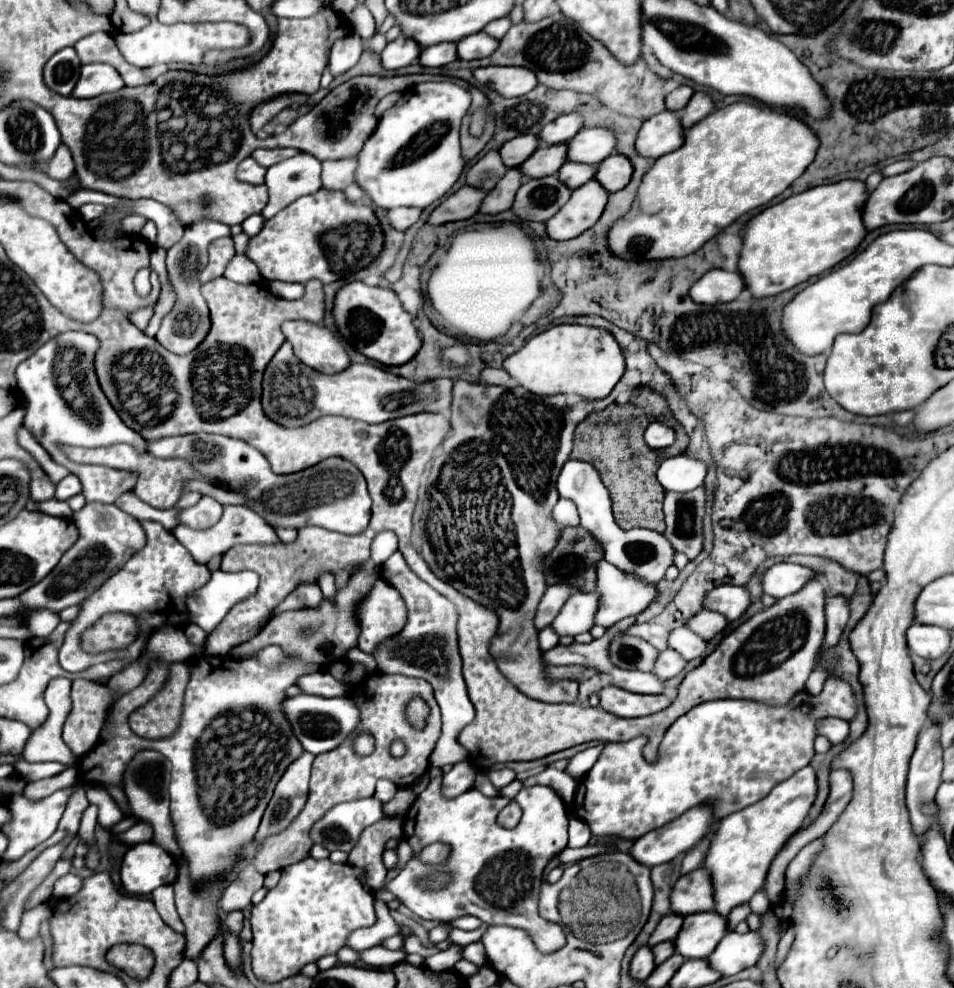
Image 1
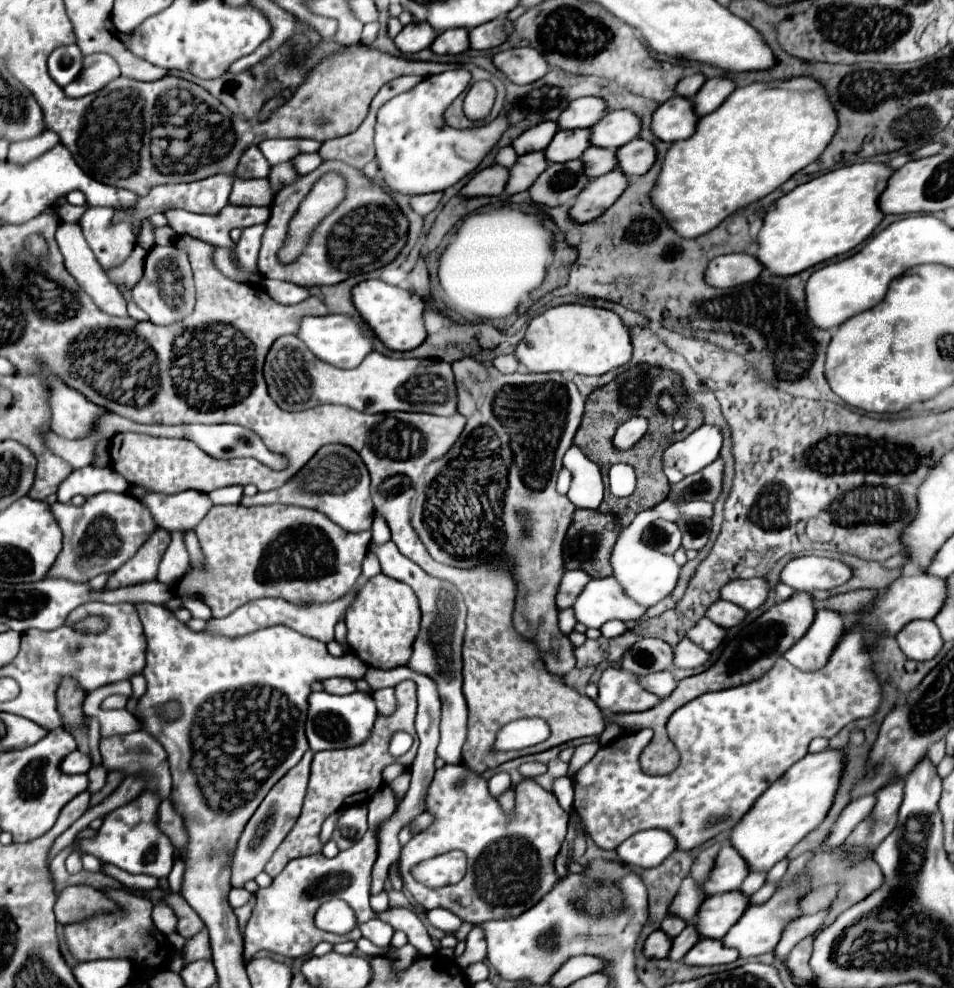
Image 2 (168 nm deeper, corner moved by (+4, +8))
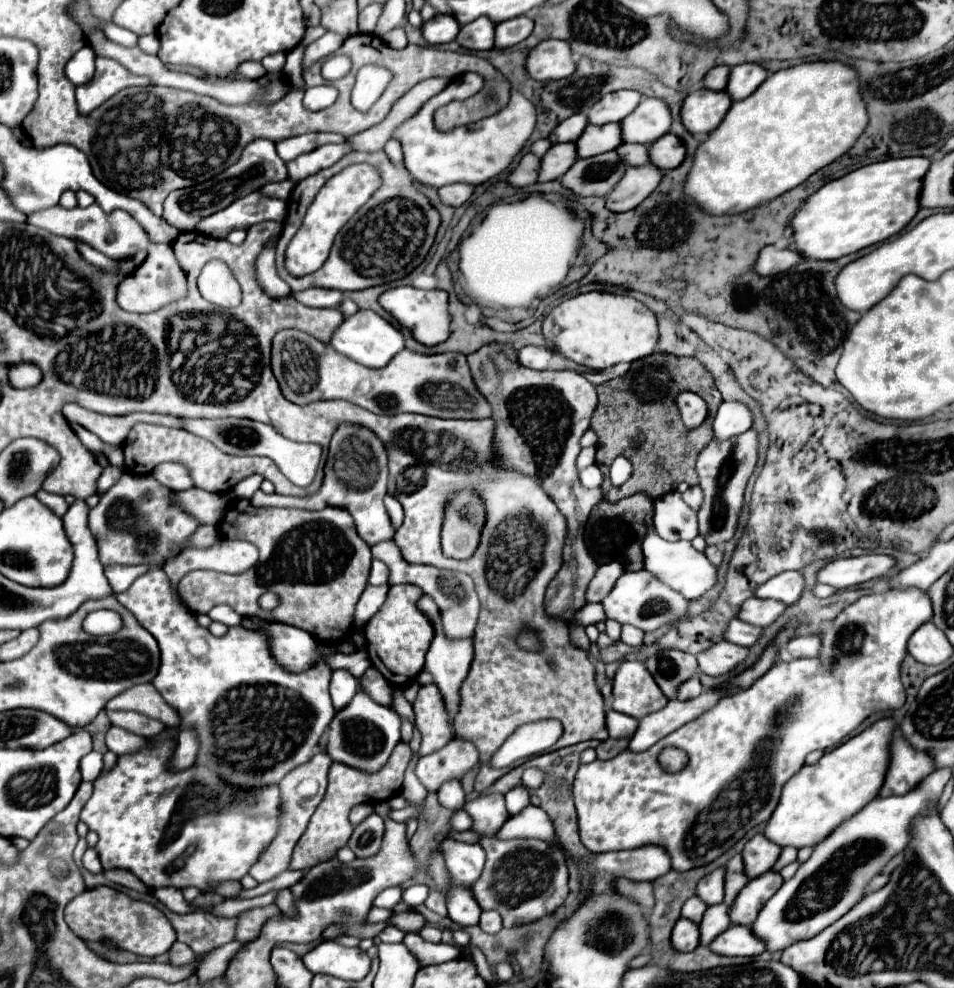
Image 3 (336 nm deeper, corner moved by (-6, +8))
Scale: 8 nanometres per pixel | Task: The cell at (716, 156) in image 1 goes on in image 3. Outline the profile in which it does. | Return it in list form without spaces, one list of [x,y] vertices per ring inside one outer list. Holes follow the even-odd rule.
[[[814,61],[776,71],[746,99],[732,103],[724,121],[708,135],[694,153],[692,169],[684,181],[684,193],[696,201],[706,213],[736,215],[758,207],[764,199],[794,189],[818,169],[830,165],[844,155],[860,137],[868,123],[866,105],[860,99],[858,75],[838,61]]]

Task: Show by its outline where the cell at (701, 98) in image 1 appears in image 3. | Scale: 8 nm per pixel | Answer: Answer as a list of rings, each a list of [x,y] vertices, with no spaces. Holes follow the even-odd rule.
[[[744,63],[744,65],[736,65],[730,71],[728,83],[726,83],[726,93],[732,97],[732,101],[740,101],[746,99],[748,95],[752,95],[756,91],[756,87],[768,77],[766,69],[758,63]]]

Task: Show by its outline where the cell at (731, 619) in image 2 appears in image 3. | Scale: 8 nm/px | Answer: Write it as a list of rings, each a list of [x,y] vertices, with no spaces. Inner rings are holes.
[[[748,599],[744,601],[744,605],[740,607],[738,619],[742,619],[744,623],[750,625],[760,625],[766,627],[770,623],[774,623],[774,619],[786,609],[786,605],[778,603],[778,601],[760,601],[760,599]]]

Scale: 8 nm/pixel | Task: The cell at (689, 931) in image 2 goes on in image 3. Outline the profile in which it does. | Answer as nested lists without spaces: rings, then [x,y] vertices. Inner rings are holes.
[[[712,905],[706,909],[702,921],[700,921],[700,945],[708,945],[714,937],[718,937],[722,931],[730,927],[728,919],[728,905]]]

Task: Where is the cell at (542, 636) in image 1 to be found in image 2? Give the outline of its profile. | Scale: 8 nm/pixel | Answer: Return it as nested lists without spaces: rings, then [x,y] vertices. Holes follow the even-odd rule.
[[[564,609],[564,611],[560,611],[560,619],[558,619],[558,627],[562,627],[562,631],[568,635],[572,629],[574,629],[574,625],[578,623],[578,619],[576,619],[576,615],[574,615],[574,611],[572,609]]]

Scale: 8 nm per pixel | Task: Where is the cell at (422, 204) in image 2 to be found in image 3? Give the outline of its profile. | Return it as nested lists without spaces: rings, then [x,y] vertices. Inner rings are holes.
[[[456,183],[456,185],[446,185],[438,189],[438,197],[444,205],[450,207],[460,207],[462,203],[468,201],[468,197],[472,195],[474,187],[472,185],[464,185],[464,183]]]

